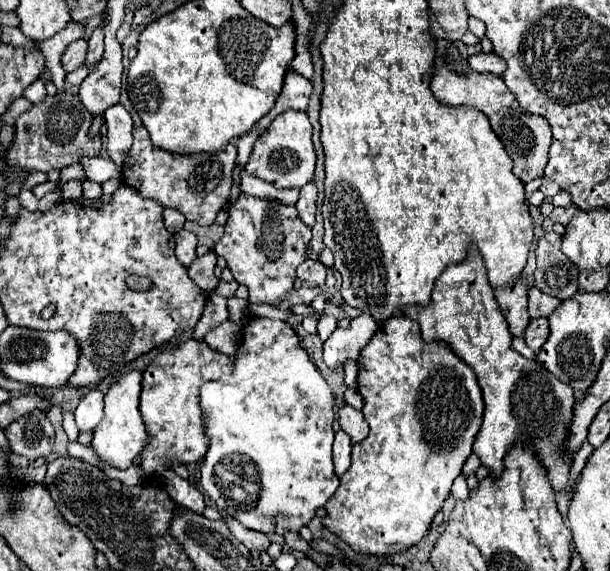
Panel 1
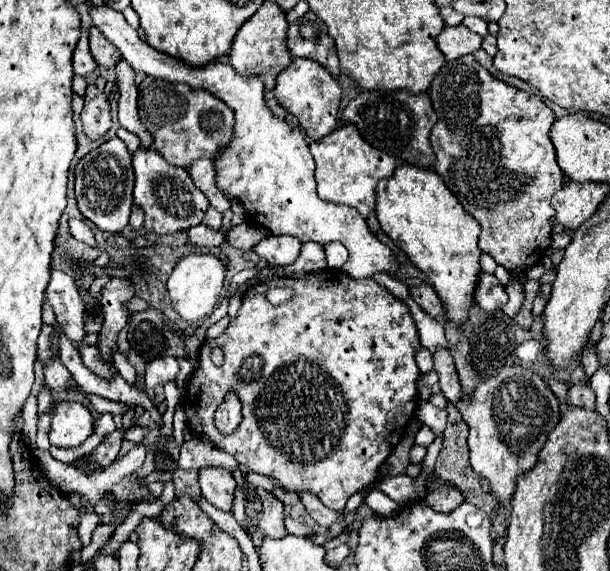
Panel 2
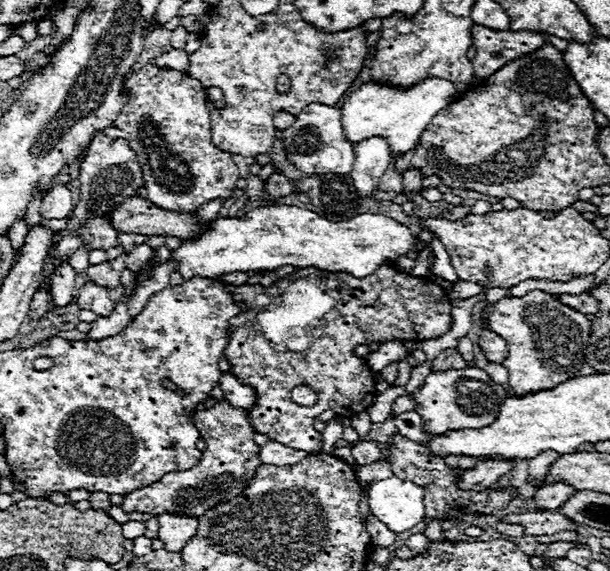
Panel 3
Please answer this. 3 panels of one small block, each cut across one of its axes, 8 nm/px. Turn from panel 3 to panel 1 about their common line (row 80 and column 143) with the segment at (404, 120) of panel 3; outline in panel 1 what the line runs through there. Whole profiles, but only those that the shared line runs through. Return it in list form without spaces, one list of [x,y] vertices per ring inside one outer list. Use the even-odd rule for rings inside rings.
[[[130,370],[130,372],[122,374],[106,392],[106,396],[104,396],[104,418],[94,430],[92,448],[96,450],[96,454],[104,462],[108,462],[108,464],[112,464],[120,470],[132,466],[132,458],[136,454],[140,454],[140,450],[144,450],[146,444],[148,444],[148,432],[146,432],[146,426],[144,426],[142,414],[138,410],[140,388],[142,388],[142,370]]]

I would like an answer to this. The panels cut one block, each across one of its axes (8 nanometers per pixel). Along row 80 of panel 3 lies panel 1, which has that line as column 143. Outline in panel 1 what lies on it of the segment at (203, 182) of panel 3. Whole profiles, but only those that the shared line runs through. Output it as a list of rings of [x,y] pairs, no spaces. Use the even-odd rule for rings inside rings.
[[[136,126],[132,136],[132,148],[122,166],[122,182],[134,188],[142,198],[160,202],[166,208],[176,208],[186,216],[186,220],[192,220],[200,226],[210,226],[216,214],[224,208],[224,202],[230,198],[236,146],[228,144],[224,150],[210,154],[174,154],[154,146],[144,126]]]

